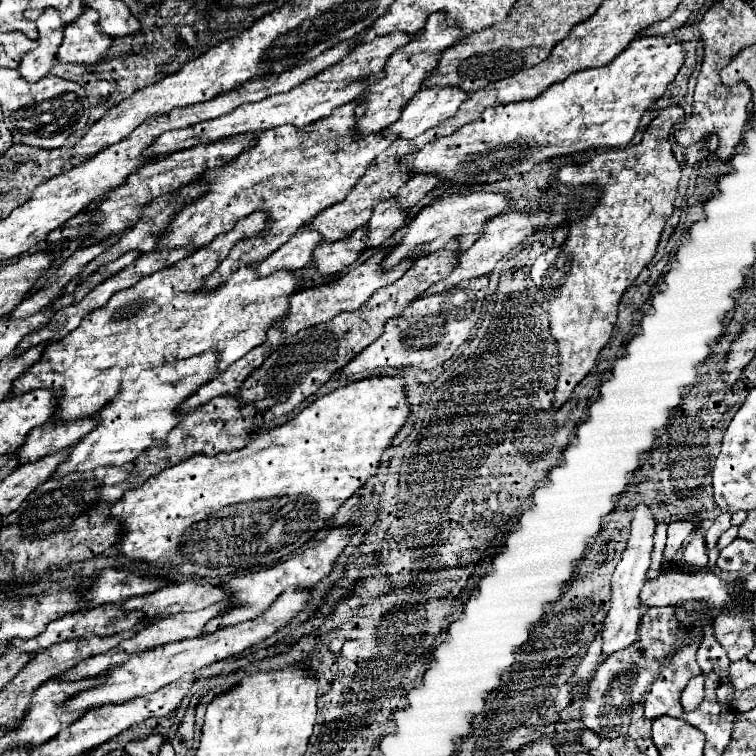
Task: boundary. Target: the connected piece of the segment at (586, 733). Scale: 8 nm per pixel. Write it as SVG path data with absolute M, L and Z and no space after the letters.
M583 730L581 734L579 734L579 738L577 738L587 750L593 750L593 748L597 748L599 746L599 742L601 742L601 738L595 734L595 732L591 732L591 730Z

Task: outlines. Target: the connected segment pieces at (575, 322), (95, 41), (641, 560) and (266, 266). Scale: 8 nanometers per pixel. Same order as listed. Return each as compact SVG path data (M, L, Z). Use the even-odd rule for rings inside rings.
M667 106L647 126L639 144L623 148L623 150L603 152L585 164L575 164L575 166L567 164L557 174L559 184L567 188L591 184L591 186L597 186L601 194L599 194L597 204L591 208L587 216L573 218L569 222L569 236L563 242L563 252L553 252L553 254L545 252L535 260L531 268L531 278L537 288L535 298L549 312L551 336L559 344L559 380L557 380L555 400L553 400L555 408L559 408L569 398L571 390L593 368L601 348L611 338L611 332L617 320L617 306L619 306L623 292L633 284L633 280L639 276L643 266L655 256L661 230L673 212L673 200L675 200L677 182L681 176L681 168L669 144L669 134L675 132L675 124L681 122L683 118L685 118L685 112L681 106Z
M85 8L81 16L65 26L61 48L57 50L59 62L93 64L107 58L111 38L99 28L99 16L93 8Z
M639 504L635 508L635 518L631 522L631 532L627 538L627 548L623 550L619 564L611 578L611 600L609 600L609 612L605 618L603 628L603 652L611 654L621 648L627 648L637 640L637 626L641 622L641 604L639 604L639 592L645 582L645 574L651 564L651 550L653 550L653 532L655 532L655 518L647 504Z
M305 226L297 230L289 242L285 242L279 250L267 256L263 262L255 266L257 276L269 276L277 270L301 270L311 262L311 254L315 246L321 242L319 232L311 232Z

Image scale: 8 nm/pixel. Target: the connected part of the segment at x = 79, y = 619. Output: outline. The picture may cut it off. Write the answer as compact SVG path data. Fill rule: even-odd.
M107 604L103 608L93 608L93 610L87 610L87 612L77 612L77 614L65 614L63 618L59 620L53 620L47 624L45 632L43 634L37 634L37 638L31 638L31 640L13 640L13 644L9 644L7 650L21 650L21 652L37 652L37 650L43 650L43 648L49 648L57 642L63 642L63 640L77 640L77 638L85 638L85 636L101 636L101 638L107 638L107 636L113 636L113 634L119 634L123 630L129 630L133 628L135 624L139 622L139 614L137 612L121 612L119 606L113 606L113 604Z

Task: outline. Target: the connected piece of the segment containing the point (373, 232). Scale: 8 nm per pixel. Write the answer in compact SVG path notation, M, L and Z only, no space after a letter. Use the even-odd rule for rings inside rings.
M393 198L377 204L367 224L367 242L365 242L367 248L381 246L399 226L403 226L405 216L407 216L407 210L399 208Z

